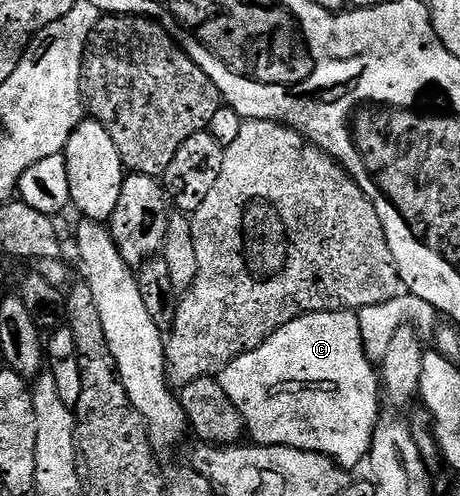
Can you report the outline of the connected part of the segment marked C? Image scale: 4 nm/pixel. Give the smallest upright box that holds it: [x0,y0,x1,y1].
[217,312,381,471]

